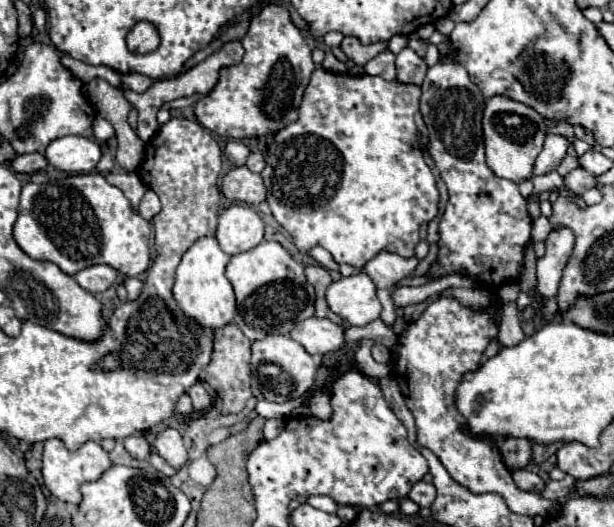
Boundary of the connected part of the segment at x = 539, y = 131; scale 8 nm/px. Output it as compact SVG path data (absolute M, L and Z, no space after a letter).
M492 96L490 100L486 100L482 126L484 126L486 162L492 168L492 172L516 184L530 180L534 174L534 162L542 152L544 138L548 134L544 118L536 110L530 110L520 102L514 102L504 96Z

